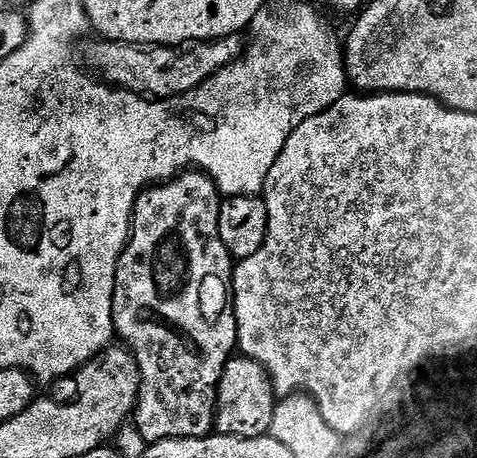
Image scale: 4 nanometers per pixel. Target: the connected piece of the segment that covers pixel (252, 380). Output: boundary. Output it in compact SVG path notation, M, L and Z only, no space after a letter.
M234 356L227 363L217 388L216 432L227 437L264 437L270 432L278 402L268 371L249 357Z

